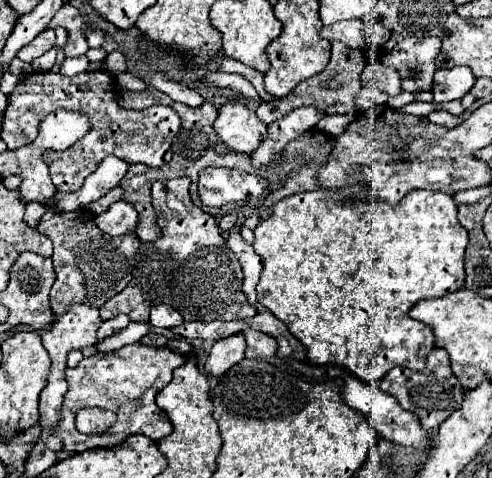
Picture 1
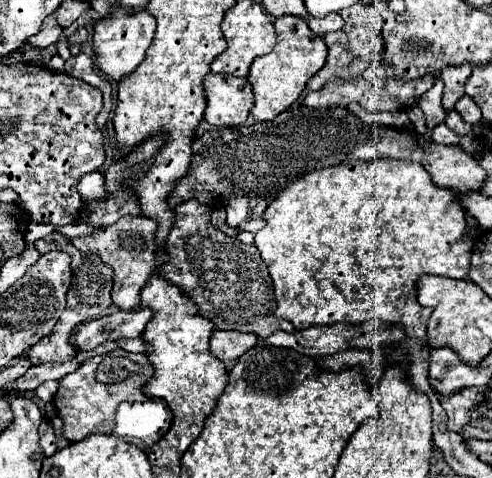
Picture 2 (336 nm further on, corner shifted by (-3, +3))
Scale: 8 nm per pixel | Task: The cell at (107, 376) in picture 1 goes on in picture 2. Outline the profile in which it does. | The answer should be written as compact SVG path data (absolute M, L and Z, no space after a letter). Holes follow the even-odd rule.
M116 349L110 353L110 357L126 357L132 363L136 363L140 367L140 371L132 373L128 379L124 379L120 383L104 385L104 383L98 383L94 379L96 367L102 363L102 357L92 357L86 363L82 363L74 373L60 379L60 389L54 397L54 407L56 407L58 417L64 421L62 435L68 441L80 441L92 433L114 433L114 429L116 429L116 407L120 407L120 403L144 403L146 395L142 393L142 387L144 387L146 379L152 377L152 365L148 363L146 355L144 353L126 353L122 349Z

